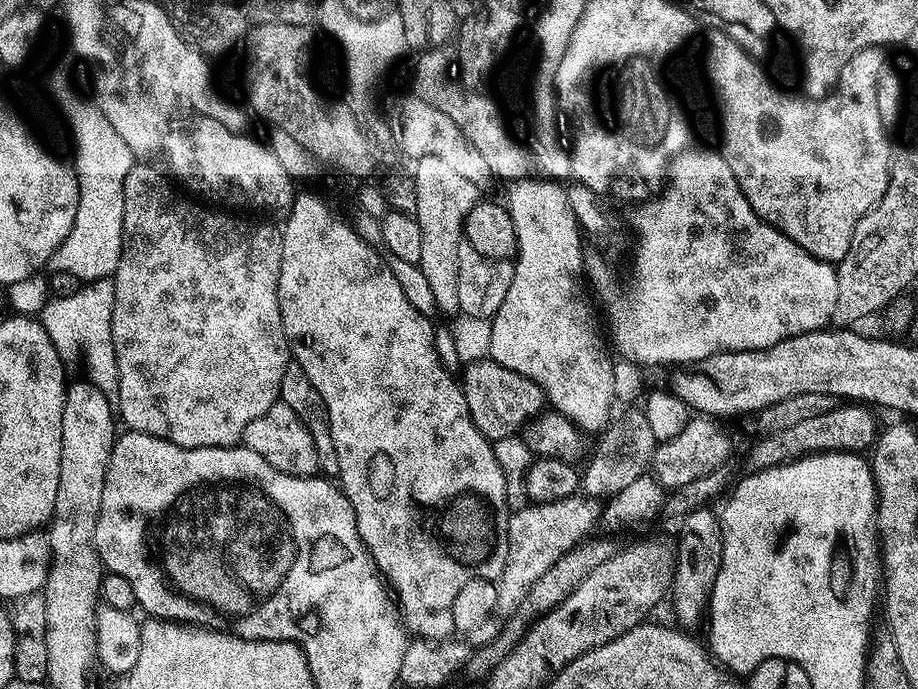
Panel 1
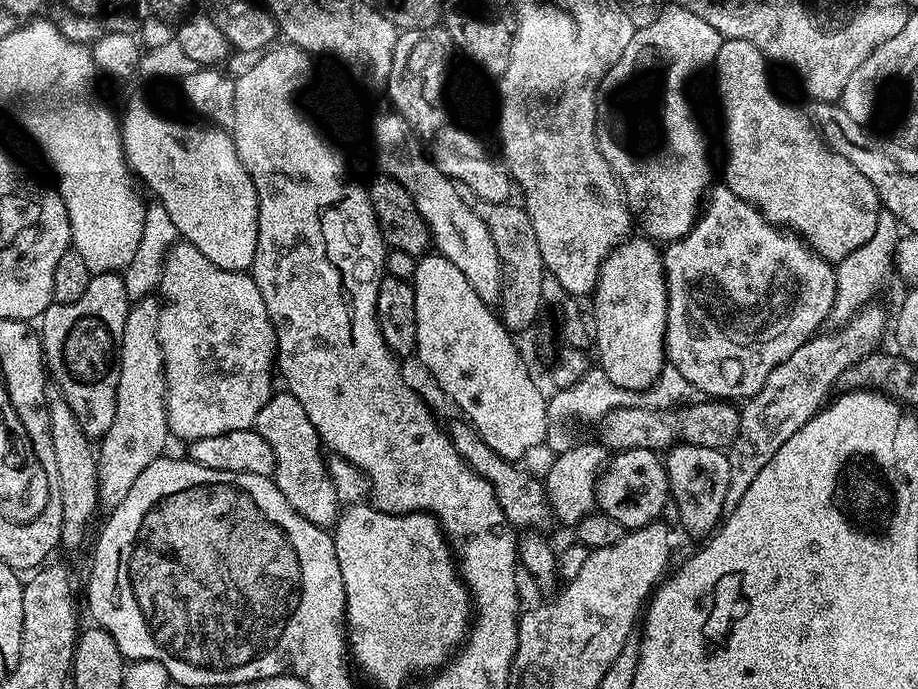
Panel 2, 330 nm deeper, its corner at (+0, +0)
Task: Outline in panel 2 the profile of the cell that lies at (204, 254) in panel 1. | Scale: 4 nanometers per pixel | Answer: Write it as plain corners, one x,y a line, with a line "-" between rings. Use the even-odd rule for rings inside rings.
176,242
169,247
165,254
164,268
158,287
160,305
160,329
158,342
164,355
164,408
168,411
168,431
183,442
191,442
198,438
214,438
214,434
226,434
230,430
246,430
255,425
258,410
266,406
274,391
272,372
274,376
274,361
276,359
276,326
272,323
270,314
266,310
266,302
262,298
262,290
254,282
248,272
235,272
215,265
202,250
187,242

